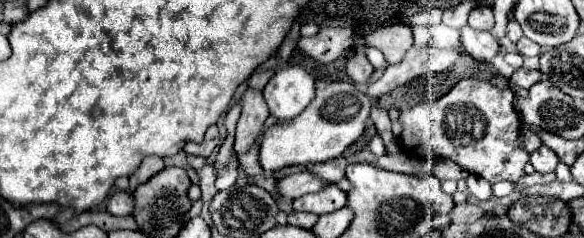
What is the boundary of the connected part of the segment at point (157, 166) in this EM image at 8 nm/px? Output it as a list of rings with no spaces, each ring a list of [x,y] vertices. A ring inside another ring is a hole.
[[[147,156],[143,162],[141,162],[141,166],[137,168],[137,172],[135,174],[131,174],[131,192],[137,188],[137,186],[141,186],[141,184],[145,184],[151,176],[155,176],[159,170],[163,170],[165,168],[165,164],[163,164],[163,158],[159,158],[159,156]]]

